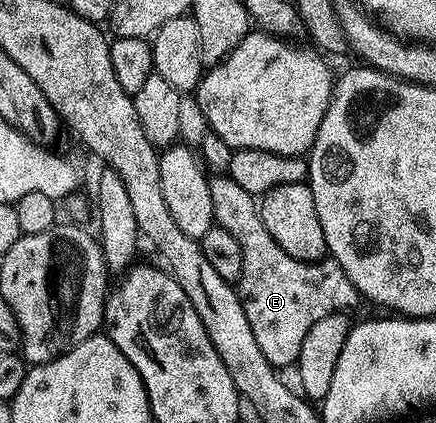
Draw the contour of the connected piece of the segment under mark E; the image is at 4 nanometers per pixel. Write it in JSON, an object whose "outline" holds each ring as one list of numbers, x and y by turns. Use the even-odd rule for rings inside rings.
{"outline":[[229,175,211,176,210,190,216,224,229,231,236,243,240,243,240,251,244,251,244,271,236,288,244,315,248,315,248,327,252,327,252,335,256,335,256,344,270,365,293,366,308,330,324,319,324,315,350,311,360,301,358,289,352,279,344,275,344,267,332,259,301,261,288,255,288,251,268,235,255,194,244,191]]}

